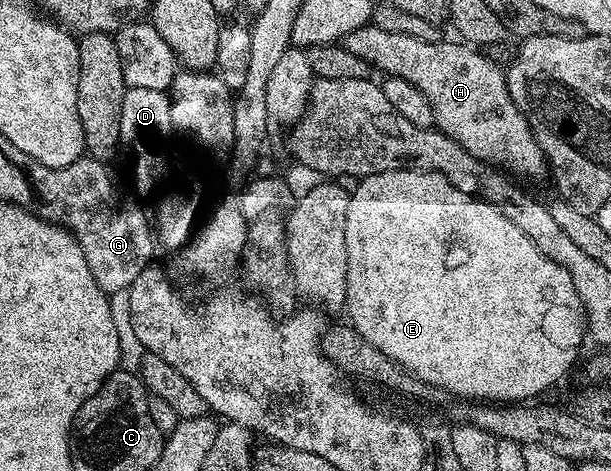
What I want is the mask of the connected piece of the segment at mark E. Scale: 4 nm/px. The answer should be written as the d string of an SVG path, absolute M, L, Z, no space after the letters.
M398 169L385 171L377 175L369 175L358 182L359 185L349 193L349 211L345 211L345 247L347 248L347 304L346 320L352 329L362 337L369 339L377 351L389 355L401 367L405 367L417 379L425 379L425 383L433 383L447 390L448 394L459 399L470 399L475 403L527 403L539 399L550 385L555 385L575 365L579 352L583 349L585 339L585 314L583 304L571 282L569 271L561 267L553 259L549 259L493 203L483 201L480 197L465 195L465 191L457 191L449 179L440 173L427 173L424 169Z

